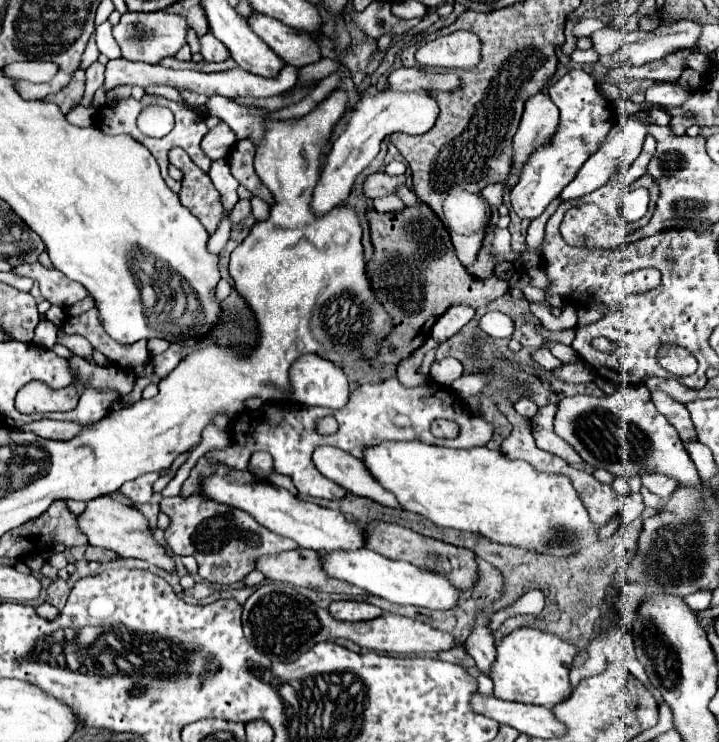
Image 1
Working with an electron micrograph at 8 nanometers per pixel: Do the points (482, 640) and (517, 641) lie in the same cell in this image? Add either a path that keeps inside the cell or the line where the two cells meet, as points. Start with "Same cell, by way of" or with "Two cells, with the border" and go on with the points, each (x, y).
Two cells, with the border (490, 678), (491, 669), (493, 668), (494, 662), (497, 660), (497, 645)

